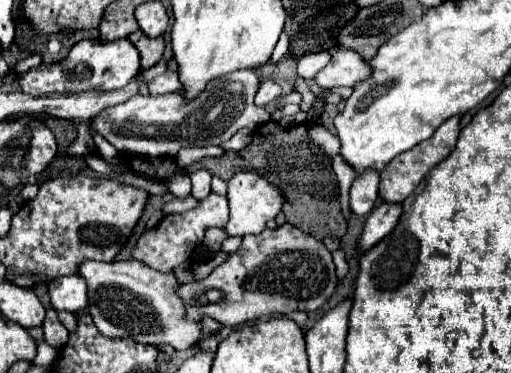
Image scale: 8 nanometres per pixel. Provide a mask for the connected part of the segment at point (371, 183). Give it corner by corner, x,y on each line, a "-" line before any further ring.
366,170
362,178
356,178
350,186
350,206
358,216
368,216
378,202
378,174

